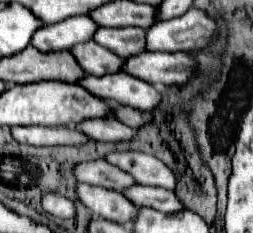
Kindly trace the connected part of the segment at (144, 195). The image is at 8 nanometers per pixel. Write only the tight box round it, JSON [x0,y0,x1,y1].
[122,184,182,212]

